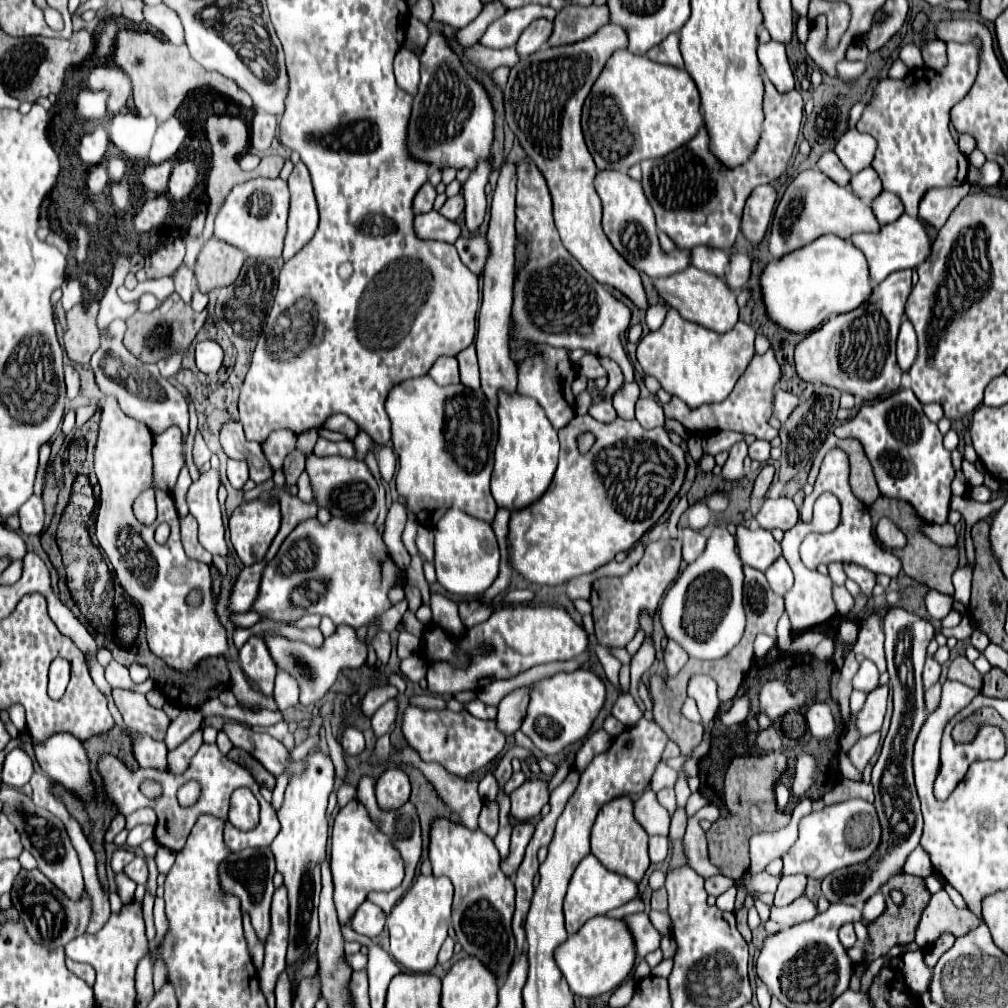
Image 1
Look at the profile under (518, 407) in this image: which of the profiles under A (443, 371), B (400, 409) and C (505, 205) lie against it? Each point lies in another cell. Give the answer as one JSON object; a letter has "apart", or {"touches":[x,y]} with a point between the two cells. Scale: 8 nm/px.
{"A":"apart","B":{"touches":[493,457]},"C":{"touches":[504,390]}}

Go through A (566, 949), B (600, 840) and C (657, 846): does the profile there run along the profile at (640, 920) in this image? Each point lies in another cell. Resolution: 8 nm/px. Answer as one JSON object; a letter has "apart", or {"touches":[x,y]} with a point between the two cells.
{"A":{"touches":[629,930]},"B":"apart","C":"apart"}

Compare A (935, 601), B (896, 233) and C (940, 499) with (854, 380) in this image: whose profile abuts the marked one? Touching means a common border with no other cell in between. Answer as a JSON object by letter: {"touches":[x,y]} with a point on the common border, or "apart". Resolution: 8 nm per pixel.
{"A":"apart","B":{"touches":[891,274]},"C":{"touches":[882,396]}}

